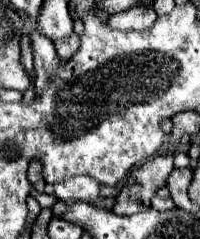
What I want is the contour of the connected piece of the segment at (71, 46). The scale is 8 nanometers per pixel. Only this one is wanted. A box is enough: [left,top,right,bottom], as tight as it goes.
[55,34,79,62]

